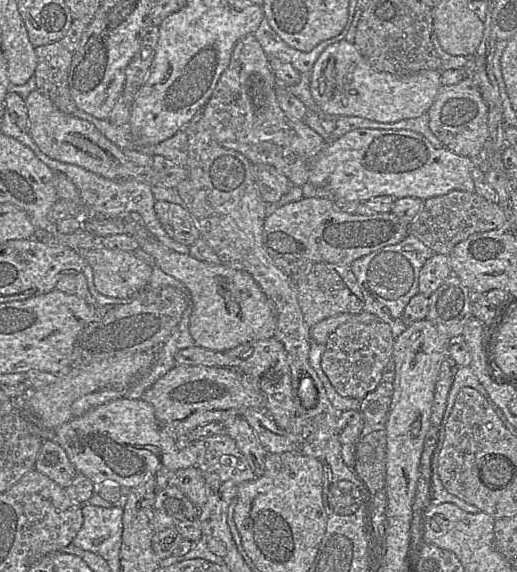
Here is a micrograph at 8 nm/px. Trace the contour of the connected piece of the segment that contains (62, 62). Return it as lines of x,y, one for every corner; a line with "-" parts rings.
59,41
35,47
35,53
36,90
47,96
60,111
92,121
92,115
77,107
69,91
68,74
73,53
64,48

